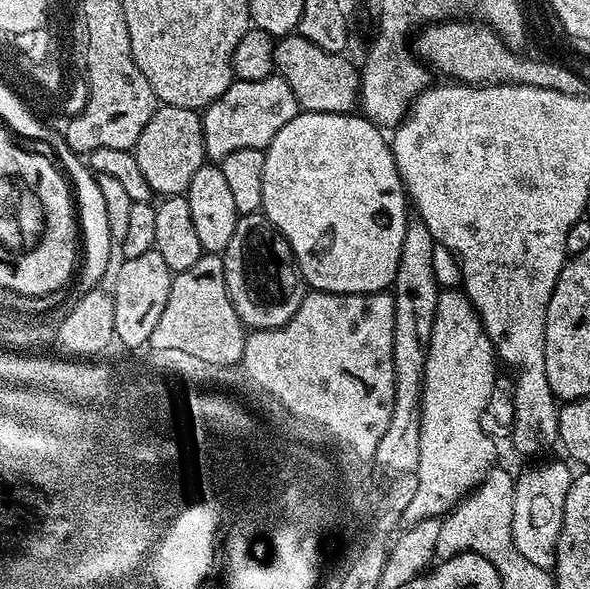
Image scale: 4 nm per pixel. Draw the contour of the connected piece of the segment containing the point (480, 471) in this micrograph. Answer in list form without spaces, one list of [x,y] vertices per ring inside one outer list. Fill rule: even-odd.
[[[442,289],[434,310],[425,374],[422,376],[418,487],[405,512],[406,523],[421,522],[424,518],[440,519],[494,469],[497,446],[485,435],[485,430],[481,427],[481,417],[484,416],[485,409],[489,406],[489,397],[493,394],[493,381],[497,378],[496,365],[498,366],[498,363],[495,361],[491,340],[483,328],[481,317],[469,303],[469,298],[460,289]]]

